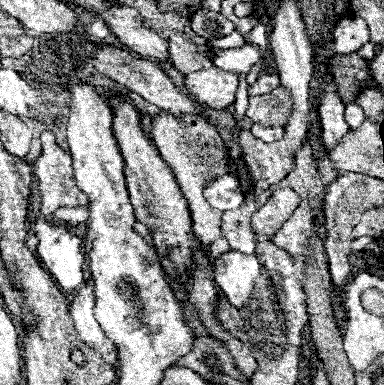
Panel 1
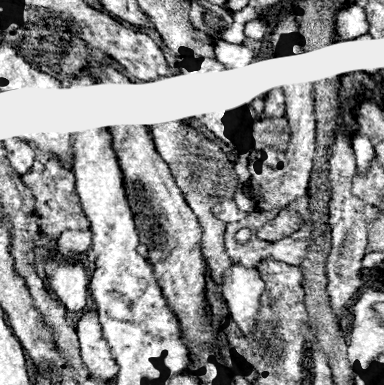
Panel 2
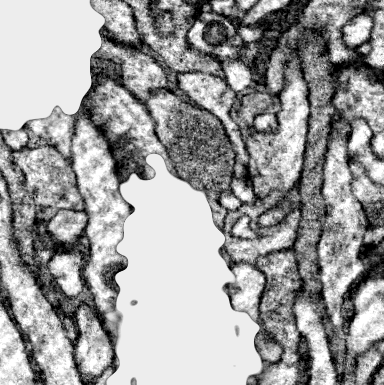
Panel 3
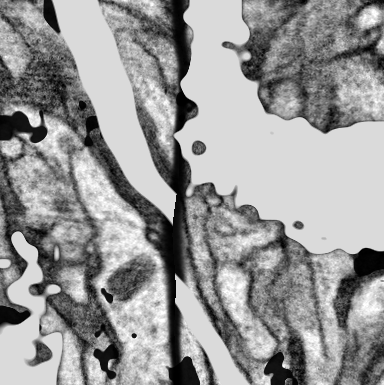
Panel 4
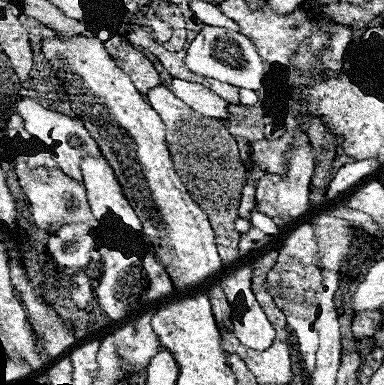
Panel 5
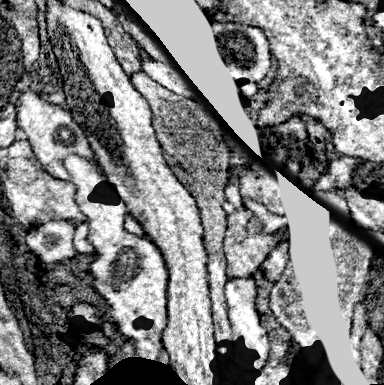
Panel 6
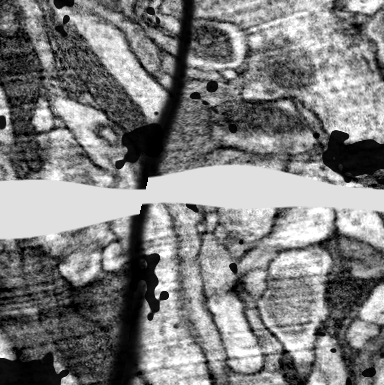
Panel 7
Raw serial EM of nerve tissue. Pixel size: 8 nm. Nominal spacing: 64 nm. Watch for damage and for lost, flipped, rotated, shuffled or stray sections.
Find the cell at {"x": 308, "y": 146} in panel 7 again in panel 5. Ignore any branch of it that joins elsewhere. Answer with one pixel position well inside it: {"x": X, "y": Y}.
{"x": 269, "y": 155}

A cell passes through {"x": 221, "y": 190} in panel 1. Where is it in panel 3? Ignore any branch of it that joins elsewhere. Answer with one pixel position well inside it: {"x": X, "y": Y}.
{"x": 227, "y": 200}

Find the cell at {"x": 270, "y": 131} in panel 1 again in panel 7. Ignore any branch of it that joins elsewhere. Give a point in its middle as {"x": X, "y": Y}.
{"x": 297, "y": 49}

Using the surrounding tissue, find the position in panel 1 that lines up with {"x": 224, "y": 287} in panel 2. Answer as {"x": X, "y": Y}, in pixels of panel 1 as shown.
{"x": 222, "y": 278}

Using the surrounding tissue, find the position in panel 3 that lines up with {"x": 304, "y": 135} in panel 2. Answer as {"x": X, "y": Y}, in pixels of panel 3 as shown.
{"x": 298, "y": 108}

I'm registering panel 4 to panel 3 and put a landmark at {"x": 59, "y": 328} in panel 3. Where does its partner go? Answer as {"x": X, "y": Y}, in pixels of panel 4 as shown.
{"x": 67, "y": 334}

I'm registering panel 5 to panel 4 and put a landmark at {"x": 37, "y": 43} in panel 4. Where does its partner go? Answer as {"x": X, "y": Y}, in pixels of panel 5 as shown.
{"x": 42, "y": 39}

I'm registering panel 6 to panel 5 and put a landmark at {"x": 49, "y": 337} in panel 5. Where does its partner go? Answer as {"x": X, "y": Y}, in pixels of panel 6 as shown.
{"x": 33, "y": 328}

